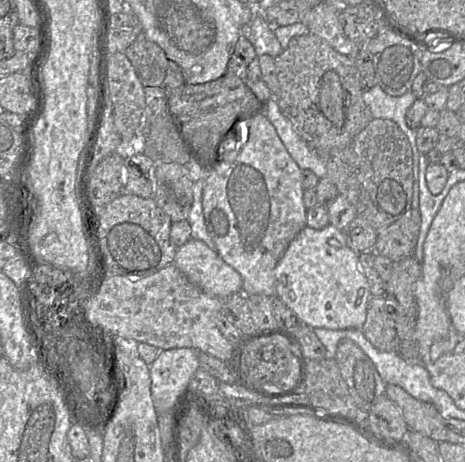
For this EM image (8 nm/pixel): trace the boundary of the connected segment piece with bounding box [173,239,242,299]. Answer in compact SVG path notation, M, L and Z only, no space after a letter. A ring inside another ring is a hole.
M190 239L177 249L173 263L190 282L205 293L219 299L227 299L235 293L242 293L242 277L203 241Z

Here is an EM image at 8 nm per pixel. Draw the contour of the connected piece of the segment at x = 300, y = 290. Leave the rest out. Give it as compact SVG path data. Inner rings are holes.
M331 224L320 230L304 227L284 251L274 276L275 296L296 314L301 324L329 330L362 329L371 297L369 285L359 265L359 254L348 247L341 230Z

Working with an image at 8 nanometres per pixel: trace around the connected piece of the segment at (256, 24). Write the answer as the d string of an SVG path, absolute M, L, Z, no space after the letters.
M254 15L252 20L242 28L242 35L251 42L257 57L267 54L275 58L283 52L274 33L274 27L263 15Z

